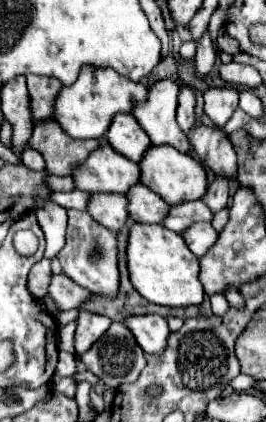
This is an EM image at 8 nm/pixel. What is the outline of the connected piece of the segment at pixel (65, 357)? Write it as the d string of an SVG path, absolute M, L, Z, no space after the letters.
M59 350L55 375L71 377L75 372L76 364L73 354Z

